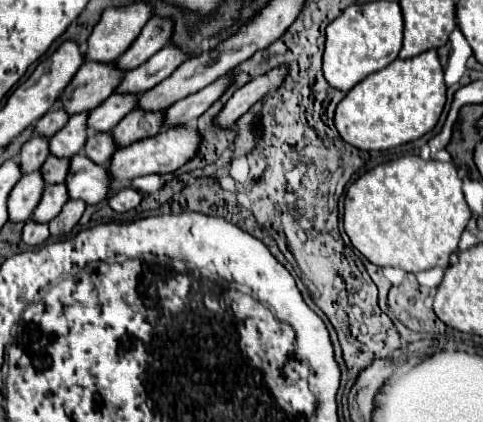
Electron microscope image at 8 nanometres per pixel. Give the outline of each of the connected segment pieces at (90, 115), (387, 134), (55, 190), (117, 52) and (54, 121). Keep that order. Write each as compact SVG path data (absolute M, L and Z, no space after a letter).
M109 95L105 103L97 105L93 111L87 111L87 127L93 131L109 133L127 113L137 105L137 95Z
M425 51L413 59L395 59L385 69L357 83L335 109L335 129L341 139L357 149L393 149L425 135L435 127L445 107L443 67L437 51Z
M63 183L61 185L47 185L43 191L43 199L35 207L31 219L41 221L41 223L49 223L55 215L59 215L65 201L69 201L69 195L67 195Z
M145 3L107 9L89 37L85 59L97 63L115 63L115 59L129 49L133 39L137 39L149 17L151 7Z
M53 105L53 107L43 115L43 119L39 119L39 121L35 123L33 131L35 131L35 135L45 135L45 137L49 139L49 137L53 137L53 135L67 123L67 119L69 119L69 115L67 115L59 105Z

